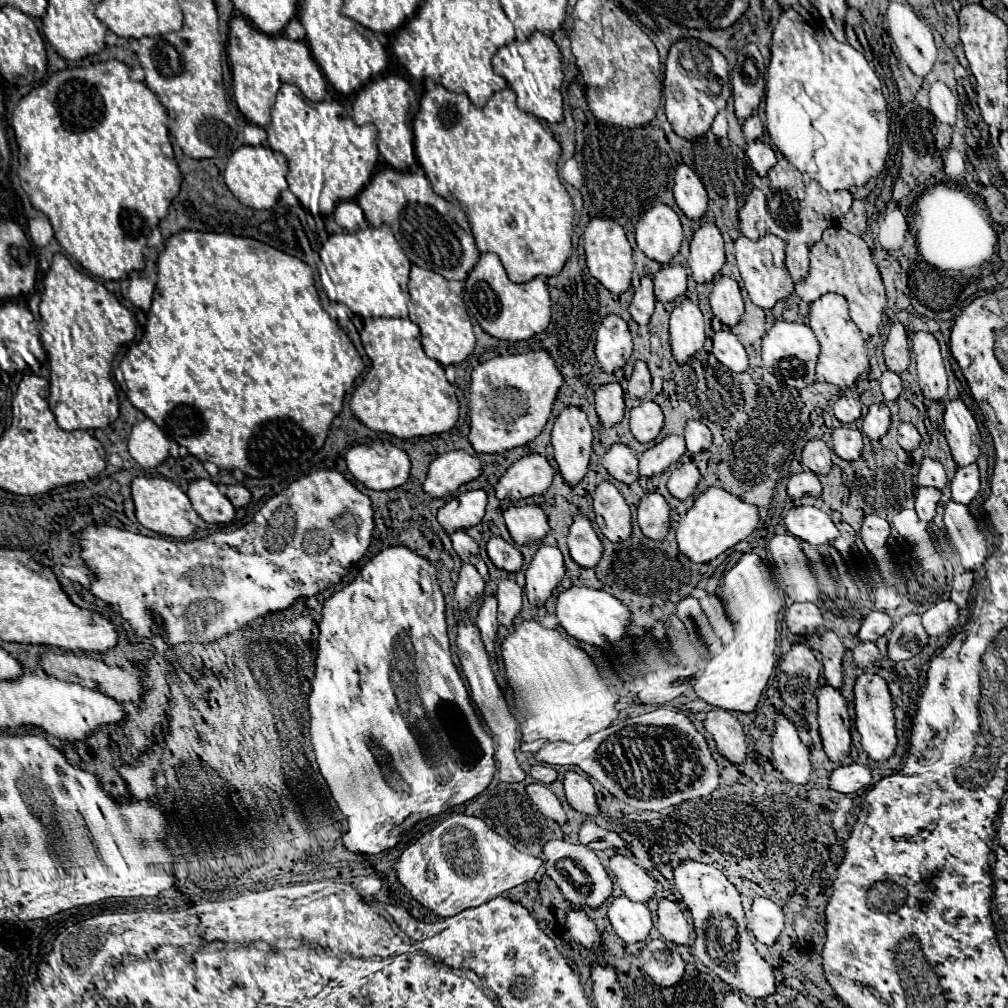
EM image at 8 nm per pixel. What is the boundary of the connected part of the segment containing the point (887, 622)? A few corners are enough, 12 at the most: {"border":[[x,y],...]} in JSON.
{"border":[[873,610],[859,628],[861,640],[873,640],[891,630],[885,612]]}

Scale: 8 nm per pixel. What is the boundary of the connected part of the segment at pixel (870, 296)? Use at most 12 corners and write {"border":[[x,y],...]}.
{"border":[[827,228],[795,294],[843,294],[857,328],[877,334],[887,298],[865,240]]}

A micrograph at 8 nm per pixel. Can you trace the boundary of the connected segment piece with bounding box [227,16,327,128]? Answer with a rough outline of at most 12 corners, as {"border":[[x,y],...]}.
{"border":[[231,20],[241,114],[261,128],[281,84],[321,102],[327,80],[305,42]]}

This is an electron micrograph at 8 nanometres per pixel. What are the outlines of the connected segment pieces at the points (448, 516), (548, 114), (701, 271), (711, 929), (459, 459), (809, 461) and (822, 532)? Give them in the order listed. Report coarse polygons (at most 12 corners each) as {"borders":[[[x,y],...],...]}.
{"borders":[[[481,488],[455,496],[437,520],[451,534],[479,524],[487,506]],[[543,32],[511,42],[493,70],[523,112],[563,120],[563,62]],[[705,222],[691,240],[689,268],[697,282],[725,264],[723,236]],[[685,860],[695,958],[733,992],[767,998],[757,952],[741,896],[715,866]],[[465,450],[431,462],[423,488],[435,498],[479,478],[483,462]],[[809,440],[801,462],[815,474],[829,474],[831,450]],[[815,506],[791,508],[785,526],[817,546],[839,536],[829,514]]]}

